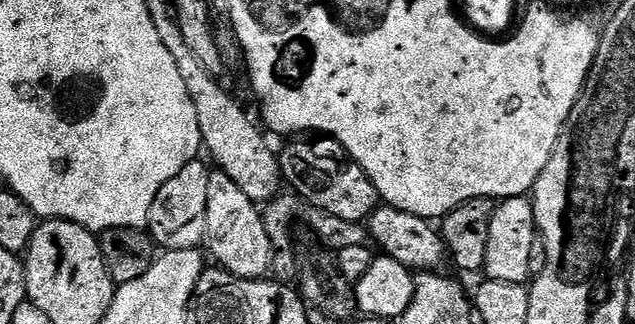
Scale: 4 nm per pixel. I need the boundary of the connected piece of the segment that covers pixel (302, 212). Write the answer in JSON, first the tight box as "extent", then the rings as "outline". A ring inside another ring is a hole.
{"extent":[262,191,369,284],"outline":[[[282,191],[268,203],[263,204],[262,218],[265,223],[266,231],[271,240],[271,245],[275,253],[273,254],[272,275],[280,283],[291,284],[298,277],[298,263],[292,259],[288,252],[282,251],[290,243],[290,226],[300,221],[310,227],[317,235],[319,243],[325,250],[335,253],[349,246],[366,245],[369,240],[369,233],[365,224],[352,221],[344,221],[340,217],[334,217],[325,211],[318,209],[317,206],[310,205],[305,199],[301,198],[296,192]]]}

